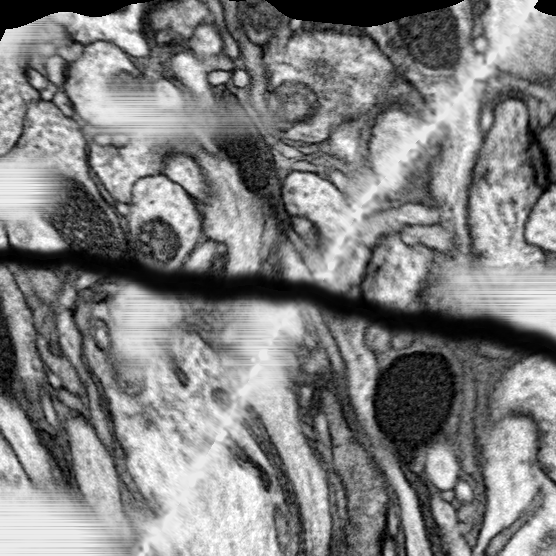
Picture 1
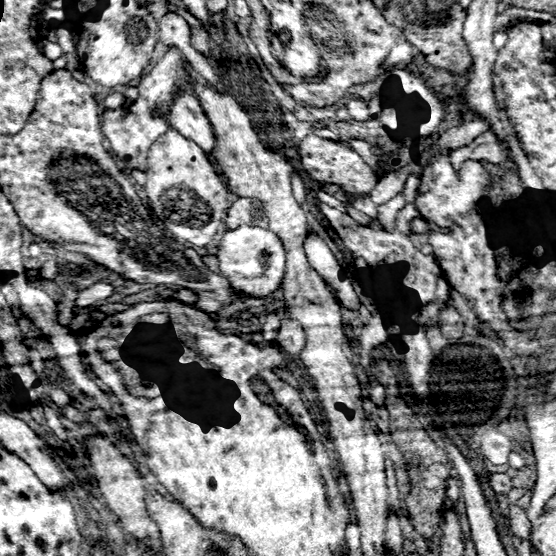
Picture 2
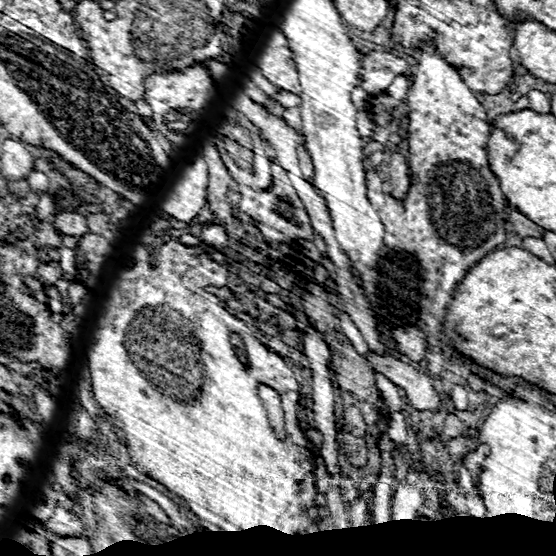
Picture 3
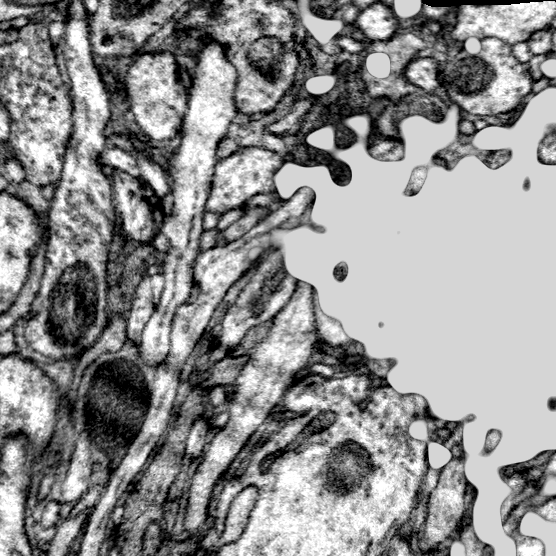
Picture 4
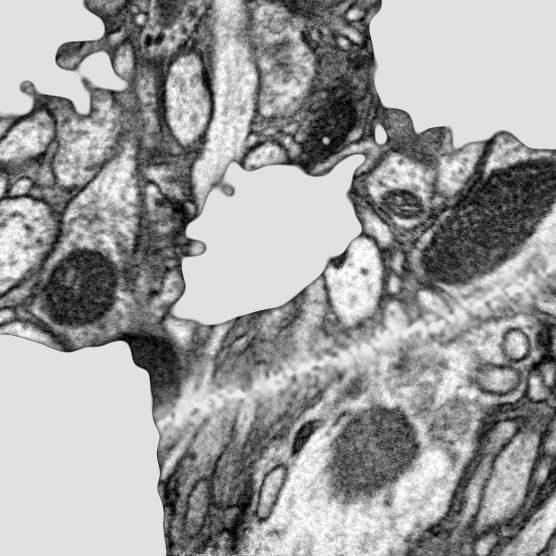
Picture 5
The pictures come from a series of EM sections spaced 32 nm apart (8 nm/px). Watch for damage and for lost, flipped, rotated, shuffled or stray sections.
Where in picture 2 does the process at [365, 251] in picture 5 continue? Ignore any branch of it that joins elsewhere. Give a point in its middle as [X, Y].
[252, 259]

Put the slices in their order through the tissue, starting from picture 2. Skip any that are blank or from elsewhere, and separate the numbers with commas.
2, 1, 4, 5, 3

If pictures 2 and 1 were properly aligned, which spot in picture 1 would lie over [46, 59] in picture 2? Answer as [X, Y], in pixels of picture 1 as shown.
[34, 89]

